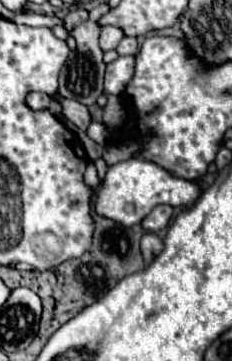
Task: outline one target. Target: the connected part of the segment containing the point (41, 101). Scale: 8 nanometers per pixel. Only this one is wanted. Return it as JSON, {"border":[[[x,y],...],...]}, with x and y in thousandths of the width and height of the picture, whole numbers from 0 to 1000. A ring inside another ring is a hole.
{"border":[[[125,258],[125,263],[116,263],[116,291],[125,291],[142,307],[211,302],[211,291],[220,291],[220,269],[194,263],[194,258]]]}

